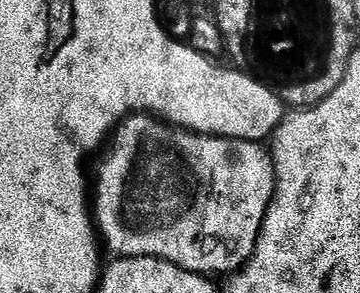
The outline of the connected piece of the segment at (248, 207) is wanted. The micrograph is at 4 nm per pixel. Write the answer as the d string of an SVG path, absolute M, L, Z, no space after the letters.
M141 112L128 115L112 131L110 145L103 154L100 171L94 174L94 225L107 253L109 250L112 256L121 258L141 258L142 256L161 258L170 264L178 264L190 272L205 276L217 276L216 274L231 276L250 260L250 256L256 250L256 238L262 228L264 213L268 210L276 191L276 169L267 145L247 142L241 138L218 138L214 134L196 134L193 130L181 130L180 127L165 122L163 118Z

